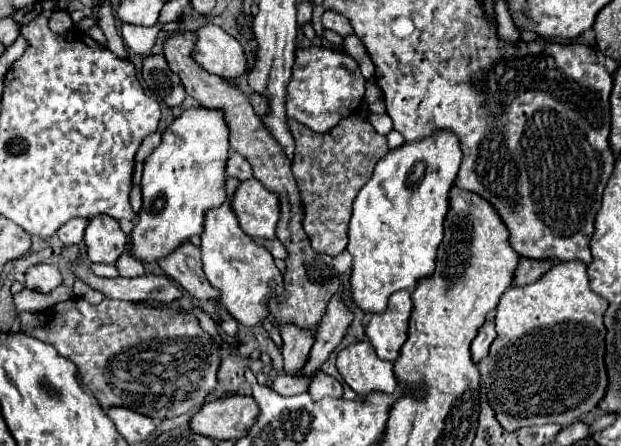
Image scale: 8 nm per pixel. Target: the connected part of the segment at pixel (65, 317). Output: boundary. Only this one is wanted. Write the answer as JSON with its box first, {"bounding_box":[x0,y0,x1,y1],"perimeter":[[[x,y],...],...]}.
{"bounding_box":[16,297,220,421],"perimeter":[[[74,297],[40,313],[16,311],[16,321],[20,323],[20,331],[50,343],[62,357],[70,359],[78,367],[80,381],[92,391],[104,411],[112,407],[126,407],[154,421],[164,421],[188,411],[198,411],[216,387],[220,345],[200,327],[194,313],[180,313],[132,301],[126,303],[108,297],[104,297],[98,305],[90,305],[88,301]]]}

